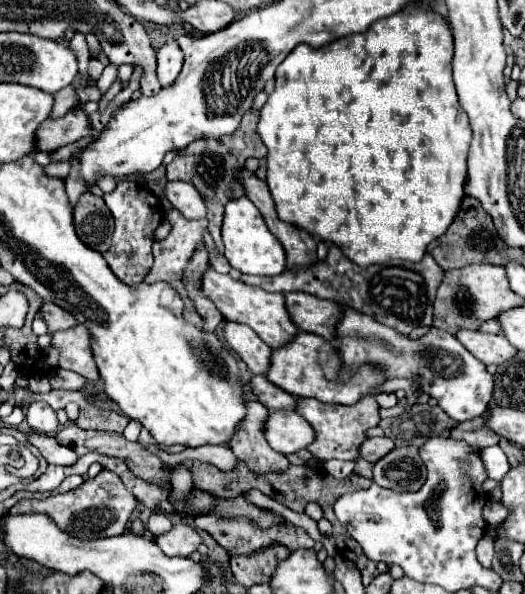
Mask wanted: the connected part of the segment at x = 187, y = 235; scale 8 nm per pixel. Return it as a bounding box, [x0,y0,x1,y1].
[144,208,208,324]

